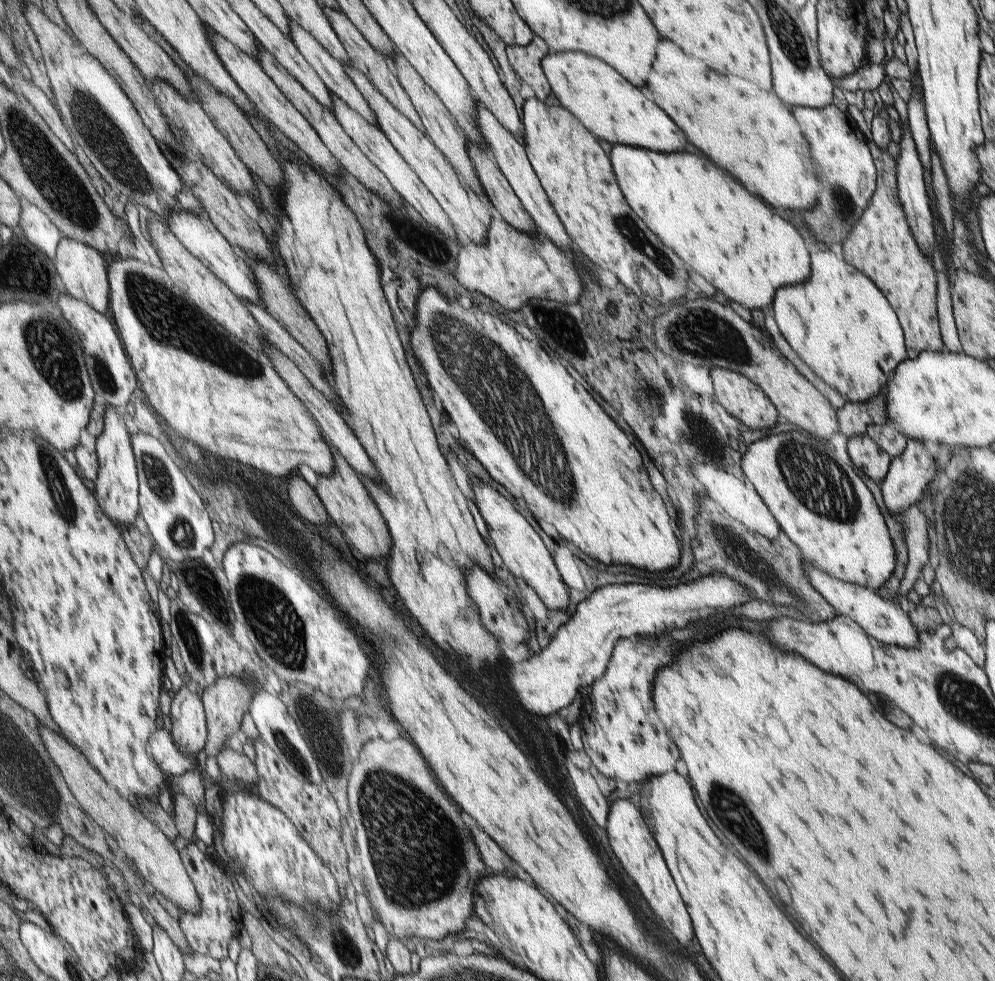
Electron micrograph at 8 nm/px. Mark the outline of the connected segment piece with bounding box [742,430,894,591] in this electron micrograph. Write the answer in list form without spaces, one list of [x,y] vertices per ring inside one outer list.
[[[798,430],[788,434],[772,434],[747,446],[746,456],[742,457],[742,477],[752,483],[782,532],[795,541],[806,562],[845,583],[875,591],[892,576],[894,546],[888,534],[888,526],[876,506],[872,492],[856,474],[854,464],[846,454],[846,448],[844,454],[840,454],[830,441]]]

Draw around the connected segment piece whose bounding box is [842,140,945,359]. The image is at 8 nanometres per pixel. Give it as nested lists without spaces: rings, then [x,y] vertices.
[[[873,140],[869,149],[876,152],[880,192],[875,192],[865,214],[842,244],[844,258],[872,280],[892,305],[903,328],[908,359],[915,359],[924,351],[944,353],[945,344],[942,344],[936,318],[936,271],[932,259],[919,249],[907,223],[906,210],[900,204],[898,161],[894,161],[888,151],[882,150]]]

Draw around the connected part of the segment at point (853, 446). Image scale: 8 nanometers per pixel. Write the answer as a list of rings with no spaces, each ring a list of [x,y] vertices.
[[[867,434],[848,439],[852,460],[859,468],[876,482],[881,483],[888,474],[891,456],[884,452]]]

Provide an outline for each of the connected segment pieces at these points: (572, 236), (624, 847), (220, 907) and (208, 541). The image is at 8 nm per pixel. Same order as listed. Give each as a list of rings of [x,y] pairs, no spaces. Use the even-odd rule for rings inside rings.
[[[536,97],[526,100],[522,106],[527,157],[574,248],[595,266],[613,272],[632,292],[635,292],[636,270],[646,268],[657,278],[664,302],[674,303],[674,300],[684,297],[686,282],[690,282],[685,262],[662,244],[628,206],[616,184],[613,166],[606,151],[596,142],[597,138],[562,106],[547,106]]]
[[[620,799],[610,805],[606,830],[614,856],[620,860],[626,874],[638,886],[644,900],[654,910],[654,914],[662,920],[666,930],[670,930],[672,936],[682,946],[688,946],[694,940],[690,916],[686,912],[686,906],[684,906],[678,887],[668,870],[662,851],[654,836],[650,834],[648,826],[644,824],[642,814],[636,810],[636,806],[626,802],[626,799]]]
[[[191,843],[180,850],[186,868],[195,880],[198,896],[202,898],[202,910],[199,913],[184,911],[181,914],[181,925],[194,952],[213,956],[216,960],[226,960],[230,956],[230,944],[238,938],[243,929],[242,912],[232,880],[227,876],[227,869],[214,864],[208,853],[202,852],[200,846]]]
[[[142,431],[133,440],[141,478],[141,510],[155,542],[158,542],[156,546],[160,546],[157,549],[165,558],[172,556],[172,560],[180,564],[204,558],[206,550],[216,544],[216,532],[203,496],[192,486],[160,439]]]

